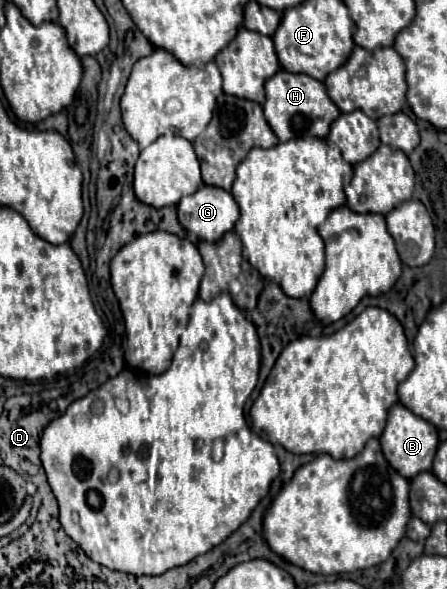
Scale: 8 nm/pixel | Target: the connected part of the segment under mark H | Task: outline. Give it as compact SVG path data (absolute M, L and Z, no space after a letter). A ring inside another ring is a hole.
M280 69L274 77L266 81L266 103L264 103L264 117L280 141L290 141L296 137L328 137L330 123L340 117L340 109L332 103L326 93L326 87L308 77L296 75Z

